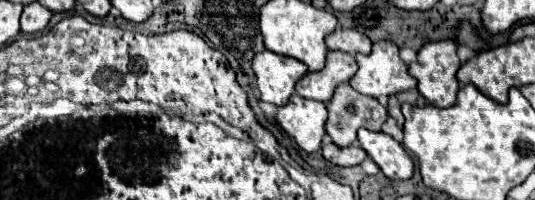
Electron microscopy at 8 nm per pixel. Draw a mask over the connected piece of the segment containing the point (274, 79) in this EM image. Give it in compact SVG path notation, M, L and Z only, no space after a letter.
M262 51L254 55L252 71L256 75L260 99L280 107L288 103L288 97L294 93L296 81L308 69L304 67L304 63L292 57L282 57L272 51Z

